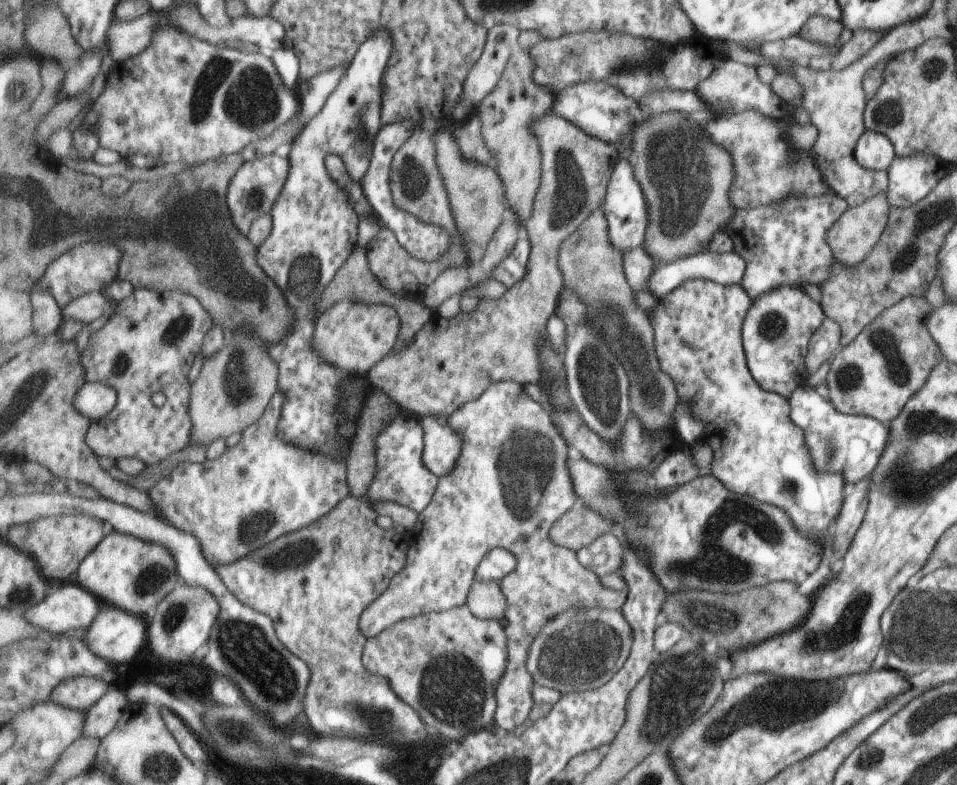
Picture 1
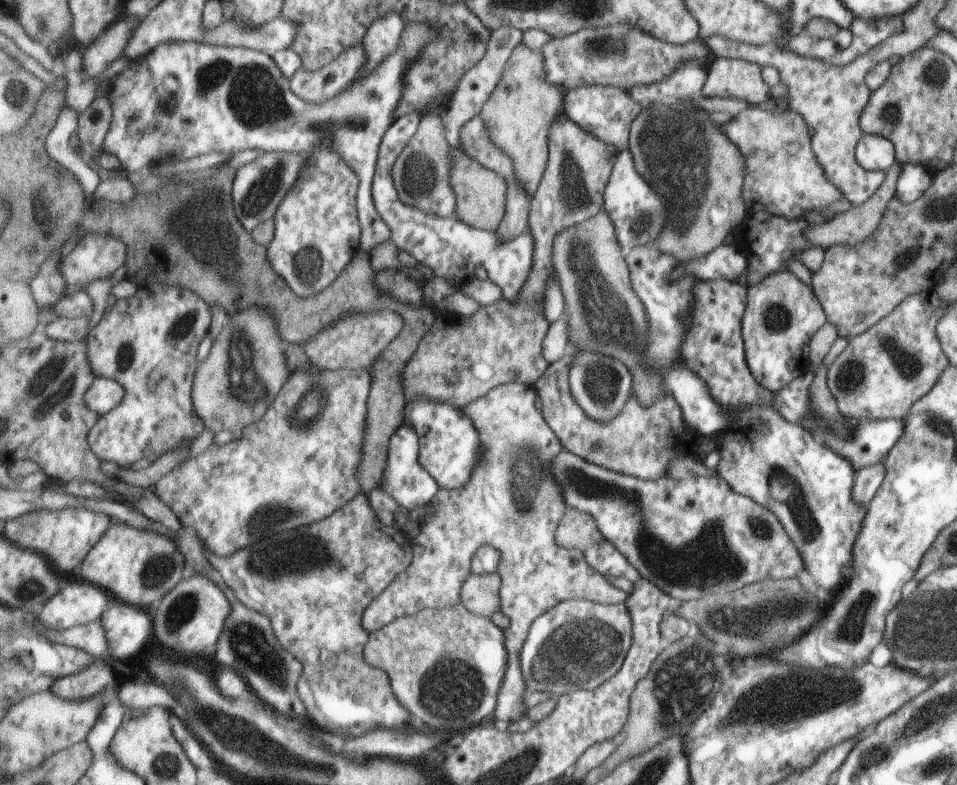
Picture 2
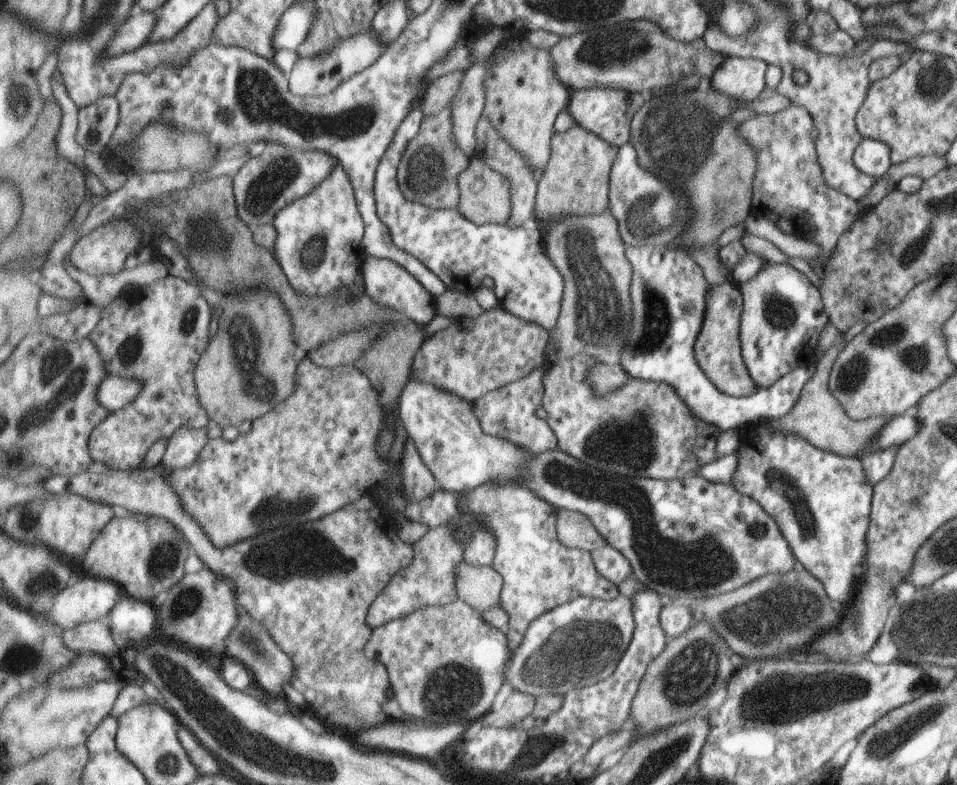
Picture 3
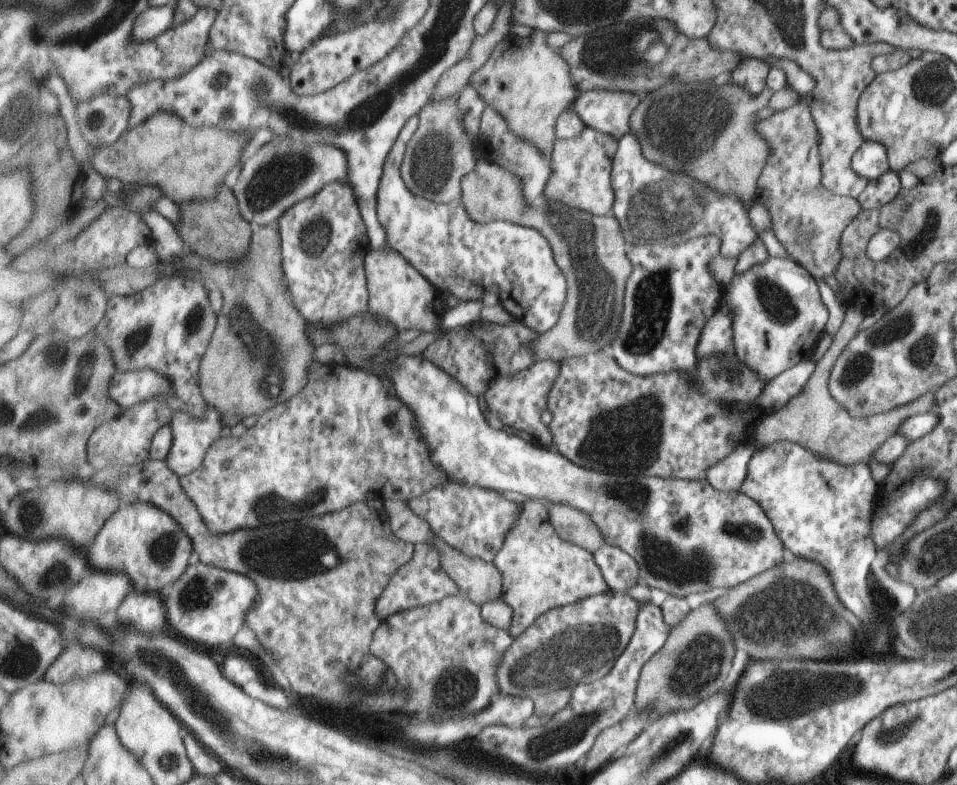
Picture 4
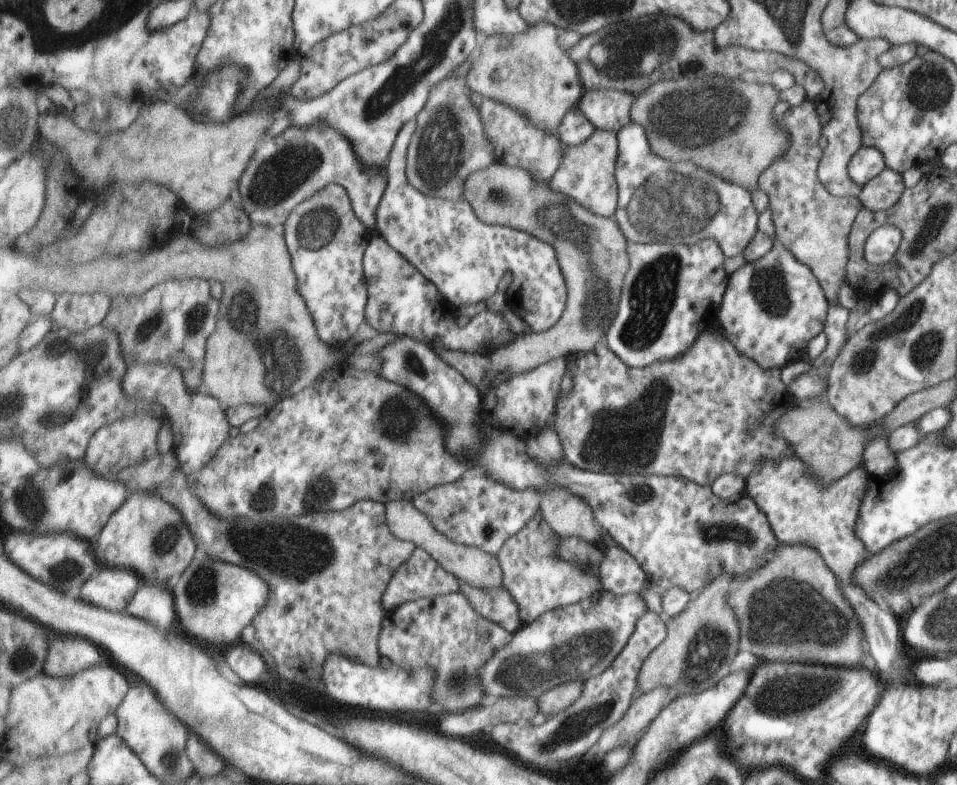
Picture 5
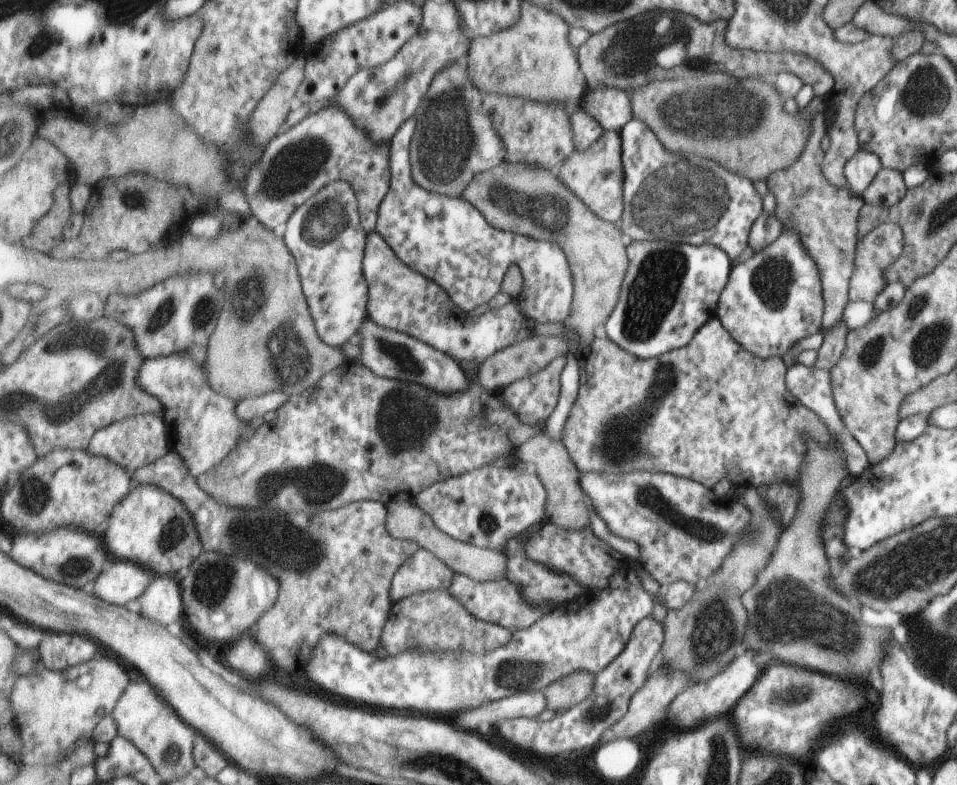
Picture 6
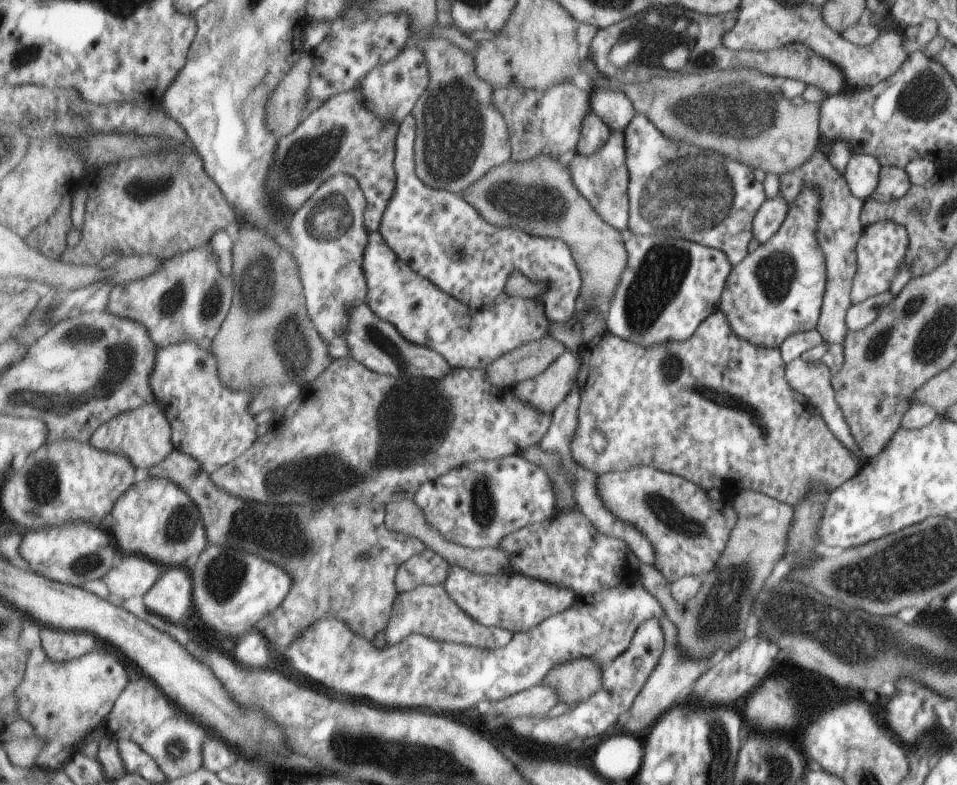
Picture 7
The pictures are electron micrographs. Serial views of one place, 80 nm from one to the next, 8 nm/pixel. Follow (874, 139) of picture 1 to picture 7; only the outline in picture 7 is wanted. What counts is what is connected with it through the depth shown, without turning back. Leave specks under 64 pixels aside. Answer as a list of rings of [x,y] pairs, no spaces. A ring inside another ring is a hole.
[[[855,153],[855,156],[850,156],[842,177],[845,179],[852,195],[855,195],[865,204],[869,202],[874,188],[877,187],[879,174],[879,164],[877,164],[873,155]]]

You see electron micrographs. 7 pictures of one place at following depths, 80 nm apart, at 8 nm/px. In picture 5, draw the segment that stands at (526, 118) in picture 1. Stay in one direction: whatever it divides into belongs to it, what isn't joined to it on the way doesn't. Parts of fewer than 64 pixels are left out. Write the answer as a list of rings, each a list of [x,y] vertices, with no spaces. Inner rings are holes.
[[[537,23],[530,25],[530,28],[523,34],[508,36],[509,41],[506,44],[489,46],[489,54],[487,54],[487,46],[483,44],[481,56],[473,57],[475,62],[465,78],[468,88],[482,99],[493,99],[517,109],[530,121],[531,125],[555,135],[565,115],[577,107],[585,91],[578,64],[570,53],[558,43],[560,32],[561,30],[551,23]]]

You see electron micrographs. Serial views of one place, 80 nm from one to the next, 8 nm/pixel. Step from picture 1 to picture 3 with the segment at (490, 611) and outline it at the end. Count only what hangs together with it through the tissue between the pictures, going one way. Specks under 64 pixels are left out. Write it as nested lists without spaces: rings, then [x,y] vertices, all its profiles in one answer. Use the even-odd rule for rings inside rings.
[[[465,562],[458,568],[458,598],[484,614],[501,606],[505,577],[493,566],[476,567]]]

